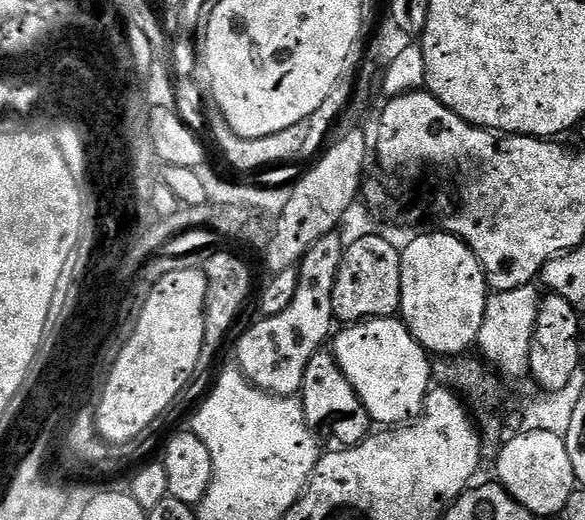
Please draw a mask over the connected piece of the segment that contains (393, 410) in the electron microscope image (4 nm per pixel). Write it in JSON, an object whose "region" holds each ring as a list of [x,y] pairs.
{"region":[[[392,316],[390,318],[369,318],[365,322],[344,325],[342,329],[340,334],[338,331],[334,335],[333,353],[341,372],[345,372],[357,396],[361,396],[361,404],[365,404],[372,423],[383,428],[399,428],[418,419],[424,413],[427,395],[433,386],[431,383],[433,381],[432,359],[428,351],[423,349],[423,345],[411,335],[407,325],[398,317]]]}

